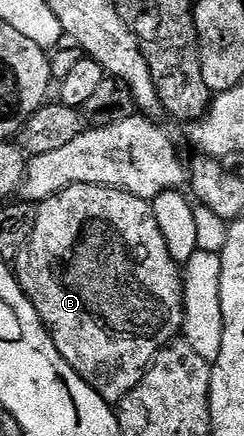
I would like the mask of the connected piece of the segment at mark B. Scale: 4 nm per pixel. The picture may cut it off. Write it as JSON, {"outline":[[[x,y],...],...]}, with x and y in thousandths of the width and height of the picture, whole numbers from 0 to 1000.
{"outline":[[[299,424],[168,463],[152,472],[152,484],[148,521],[131,521],[131,548],[115,548],[98,576],[82,576],[66,601],[74,656],[148,704],[180,750],[205,764],[213,787],[230,787],[230,805],[246,805],[254,821],[320,853],[328,869],[344,869],[344,878],[361,878],[361,888],[389,892],[430,920],[455,924],[500,920],[525,906],[525,897],[541,897],[541,888],[574,878],[574,869],[631,830],[631,817],[746,761],[758,713],[750,619],[693,580],[689,560],[656,530],[656,514],[627,491],[619,463],[516,443],[500,433],[463,433],[439,424]]]}

